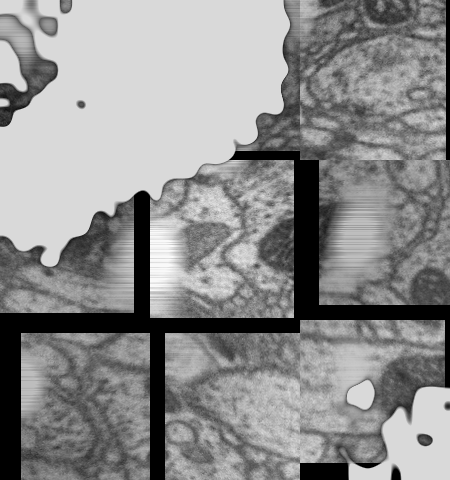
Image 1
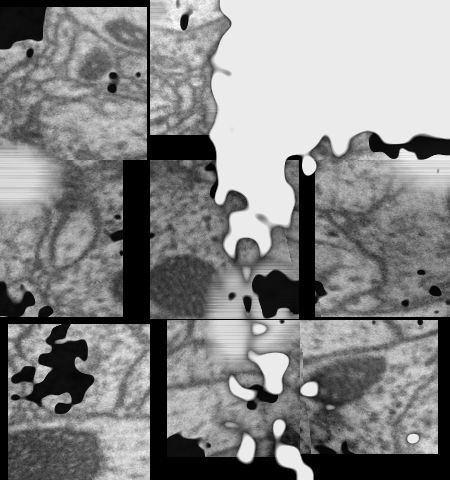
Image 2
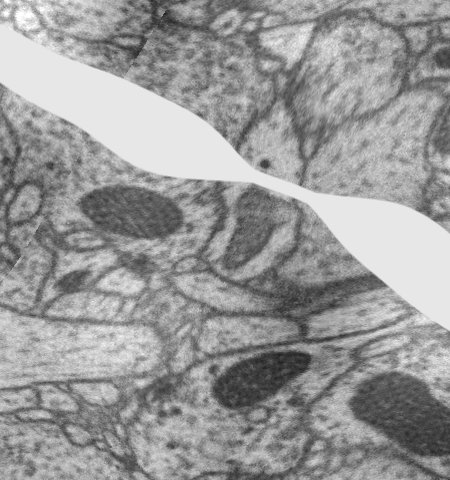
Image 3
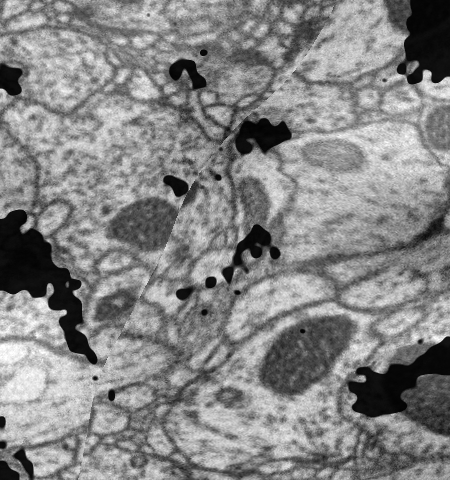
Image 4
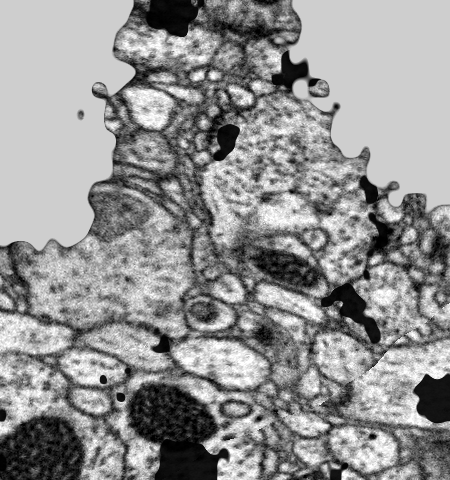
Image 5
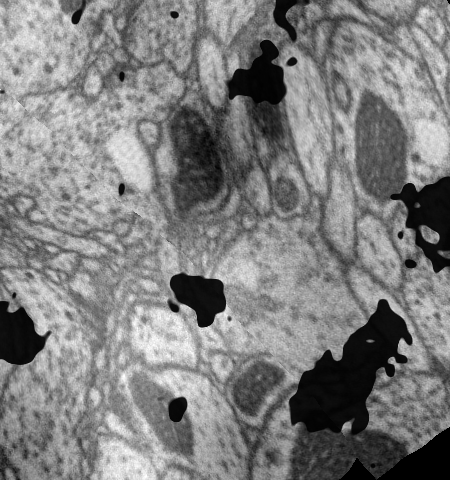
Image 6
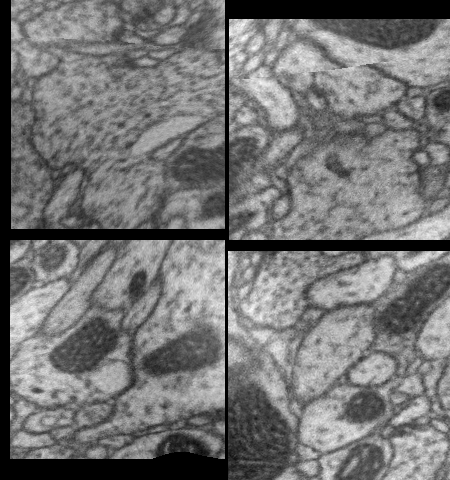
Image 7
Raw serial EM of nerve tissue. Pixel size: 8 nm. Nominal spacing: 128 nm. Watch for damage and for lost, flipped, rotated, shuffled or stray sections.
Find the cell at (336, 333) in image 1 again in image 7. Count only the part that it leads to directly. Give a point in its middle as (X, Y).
(330, 347)

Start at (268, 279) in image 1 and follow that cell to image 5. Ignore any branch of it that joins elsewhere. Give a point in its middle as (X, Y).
(267, 163)

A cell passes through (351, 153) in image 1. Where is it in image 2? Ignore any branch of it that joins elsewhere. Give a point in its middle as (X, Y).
(74, 237)

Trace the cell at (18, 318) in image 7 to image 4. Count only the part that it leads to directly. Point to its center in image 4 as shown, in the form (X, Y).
(266, 299)

